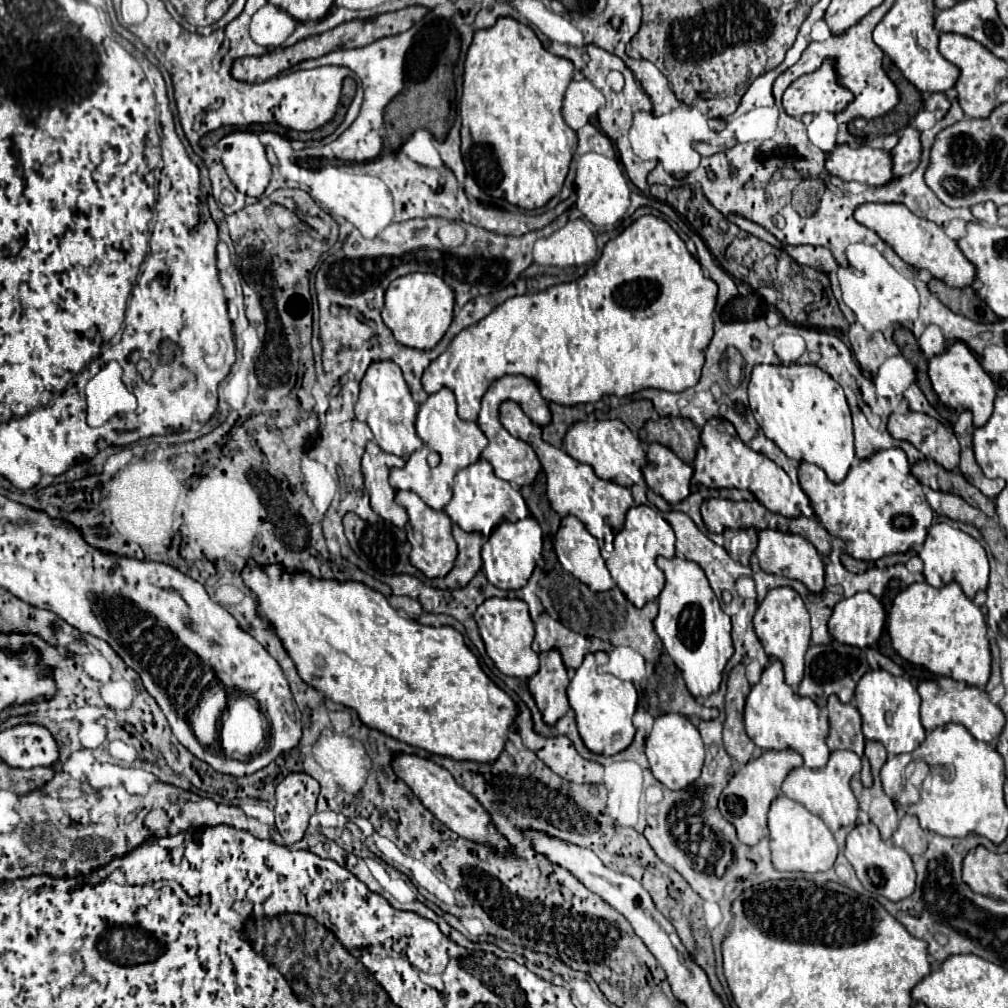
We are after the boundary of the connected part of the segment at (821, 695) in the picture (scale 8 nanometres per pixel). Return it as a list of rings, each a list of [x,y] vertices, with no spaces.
[[[829,643],[829,645],[811,645],[805,657],[805,677],[799,685],[799,695],[809,697],[815,703],[823,705],[831,693],[835,693],[841,703],[849,703],[855,691],[857,681],[871,669],[877,669],[875,661],[869,661],[867,651],[843,643]]]

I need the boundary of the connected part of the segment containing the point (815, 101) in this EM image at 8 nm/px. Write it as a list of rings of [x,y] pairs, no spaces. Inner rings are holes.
[[[825,59],[817,71],[793,81],[783,95],[783,107],[793,117],[821,111],[841,113],[851,101],[853,93],[837,83],[833,59]]]

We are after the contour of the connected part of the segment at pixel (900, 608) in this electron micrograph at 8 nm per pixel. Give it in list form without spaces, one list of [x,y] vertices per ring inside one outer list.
[[[957,581],[941,589],[929,583],[913,583],[899,593],[889,611],[889,635],[893,649],[907,661],[923,665],[937,675],[985,687],[991,675],[991,651],[987,623],[981,609],[963,593]]]

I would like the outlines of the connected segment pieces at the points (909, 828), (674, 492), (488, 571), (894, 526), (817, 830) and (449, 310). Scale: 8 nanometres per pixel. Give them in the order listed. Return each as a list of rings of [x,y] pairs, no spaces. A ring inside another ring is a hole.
[[[903,815],[899,821],[899,829],[893,833],[893,843],[905,849],[909,855],[923,855],[927,847],[927,839],[923,837],[923,829],[915,815]]]
[[[651,443],[647,451],[649,465],[643,469],[647,485],[669,503],[679,503],[692,492],[693,467],[683,463],[669,447]]]
[[[535,517],[521,519],[517,523],[501,523],[495,527],[493,535],[489,537],[481,550],[483,560],[483,571],[489,579],[499,589],[521,589],[527,585],[537,559],[541,557],[543,549],[543,533]]]
[[[893,447],[857,461],[841,483],[827,479],[817,465],[801,461],[799,485],[811,499],[815,517],[833,535],[845,541],[845,551],[863,561],[875,561],[891,553],[903,553],[913,543],[923,543],[933,521],[925,489],[911,475],[903,449]],[[921,491],[921,493],[919,493]]]
[[[779,795],[769,809],[769,833],[771,833],[771,855],[777,871],[807,871],[819,873],[829,871],[837,859],[837,843],[829,827],[801,803]]]
[[[409,273],[395,279],[389,289],[385,291],[385,307],[383,307],[383,321],[393,331],[395,339],[413,349],[429,351],[433,349],[453,319],[453,291],[445,285],[441,277],[435,273]]]

